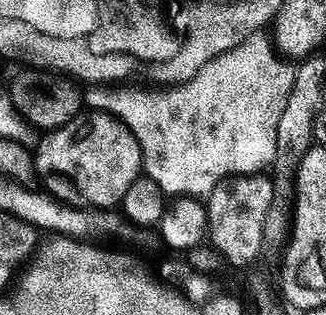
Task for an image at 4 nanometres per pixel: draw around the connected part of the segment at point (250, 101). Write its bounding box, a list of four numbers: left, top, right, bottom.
[87,40,297,199]

